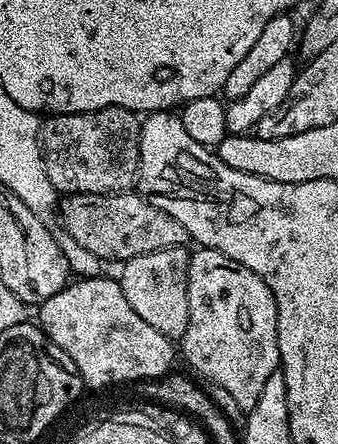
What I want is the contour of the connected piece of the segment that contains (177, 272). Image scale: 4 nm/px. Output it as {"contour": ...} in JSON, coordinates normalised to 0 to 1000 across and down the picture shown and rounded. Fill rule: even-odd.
{"contour":[[[559,559],[450,565],[438,574],[402,574],[358,599],[361,653],[367,673],[426,718],[426,727],[462,736],[473,755],[533,764],[556,736],[556,601],[562,599]]]}

